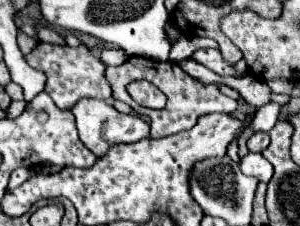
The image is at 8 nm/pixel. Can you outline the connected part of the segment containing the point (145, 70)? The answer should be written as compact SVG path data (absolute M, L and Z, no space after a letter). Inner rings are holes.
M133 56L129 60L125 60L119 66L107 66L105 68L105 78L111 84L113 90L113 98L121 100L125 104L129 104L137 114L149 116L151 118L150 137L154 139L163 138L163 136L171 136L183 130L191 130L197 122L197 116L201 114L209 114L209 112L225 112L231 114L237 108L237 100L221 94L217 90L215 84L205 86L203 82L191 78L177 62L159 62L159 60L149 60L149 58L141 58L141 56ZM133 78L145 78L151 84L155 84L165 96L167 96L167 106L163 110L153 110L153 108L145 108L141 104L137 104L125 90L125 84L129 84Z

